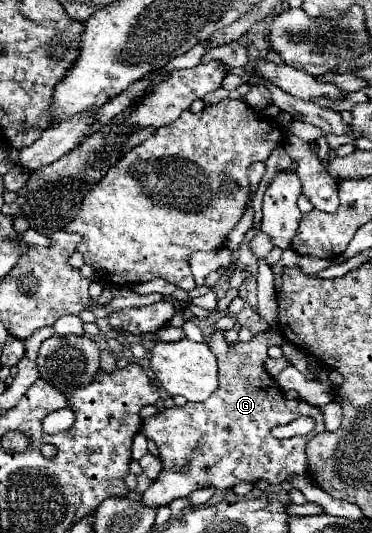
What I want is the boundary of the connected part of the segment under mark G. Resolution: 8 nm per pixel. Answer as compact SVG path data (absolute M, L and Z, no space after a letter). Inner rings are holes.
M268 329L264 333L258 333L248 343L242 343L242 341L228 343L224 337L224 331L214 331L206 343L218 359L218 379L220 379L218 389L202 403L186 403L184 407L164 409L152 417L146 417L144 427L140 429L140 433L144 433L148 439L152 439L156 443L156 447L160 451L160 459L162 459L162 471L160 471L158 479L154 479L150 483L150 487L140 497L148 505L168 505L172 499L186 497L192 491L202 489L202 487L228 491L242 481L246 481L246 483L266 481L270 485L278 485L292 475L304 475L304 473L308 473L306 445L312 437L326 431L324 415L322 415L320 407L316 407L304 399L286 399L280 385L266 371L268 347L286 343L286 339L278 331ZM302 415L310 415L318 423L318 427L310 435L292 437L292 439L274 439L270 435L272 427L286 425Z

